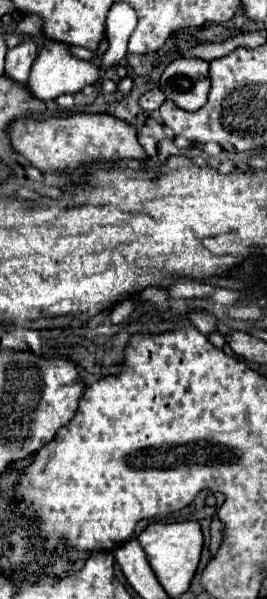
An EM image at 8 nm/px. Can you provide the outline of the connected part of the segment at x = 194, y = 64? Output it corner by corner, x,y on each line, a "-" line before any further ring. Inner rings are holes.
178,58
162,74
158,88
180,108
200,110
210,92
210,64
200,58

